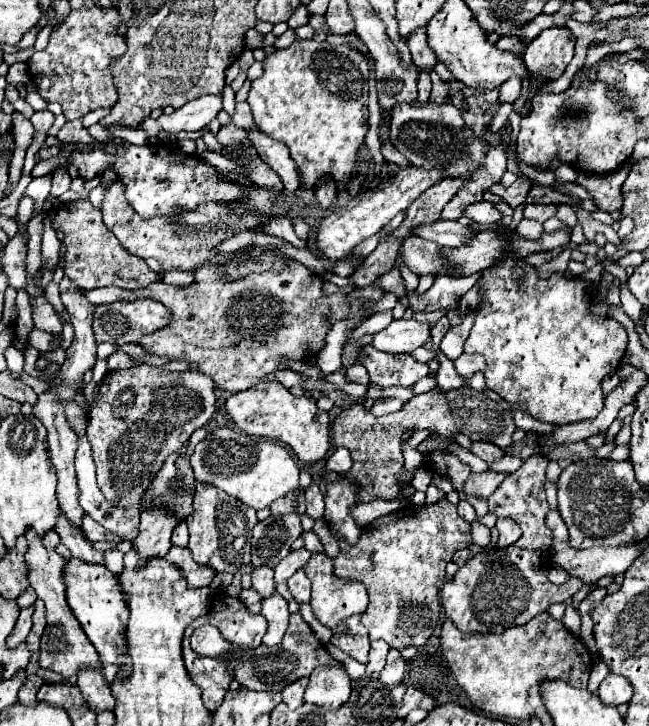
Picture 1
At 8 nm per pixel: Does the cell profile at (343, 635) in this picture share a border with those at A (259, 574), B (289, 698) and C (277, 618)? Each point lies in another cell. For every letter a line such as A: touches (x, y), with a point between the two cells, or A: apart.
A: apart
B: apart
C: apart

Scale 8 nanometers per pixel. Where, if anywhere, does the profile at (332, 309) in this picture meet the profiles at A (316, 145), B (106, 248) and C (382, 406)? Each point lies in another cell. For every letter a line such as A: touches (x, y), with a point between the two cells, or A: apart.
A: apart
B: touches (121, 287)
C: apart

